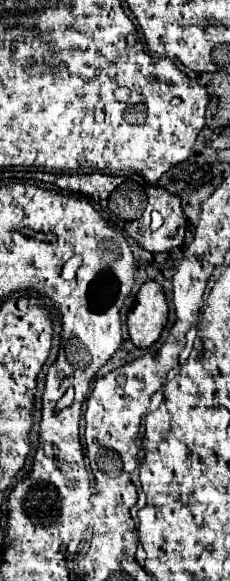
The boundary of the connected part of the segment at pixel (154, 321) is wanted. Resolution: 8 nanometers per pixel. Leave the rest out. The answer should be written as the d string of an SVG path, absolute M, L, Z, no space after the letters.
M143 283L135 297L135 307L127 317L131 341L137 347L151 347L169 319L169 305L159 283Z

